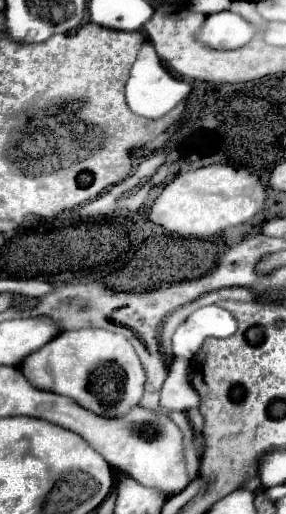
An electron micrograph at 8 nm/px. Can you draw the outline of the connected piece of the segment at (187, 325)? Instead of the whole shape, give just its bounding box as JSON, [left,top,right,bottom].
[172,305,236,357]

